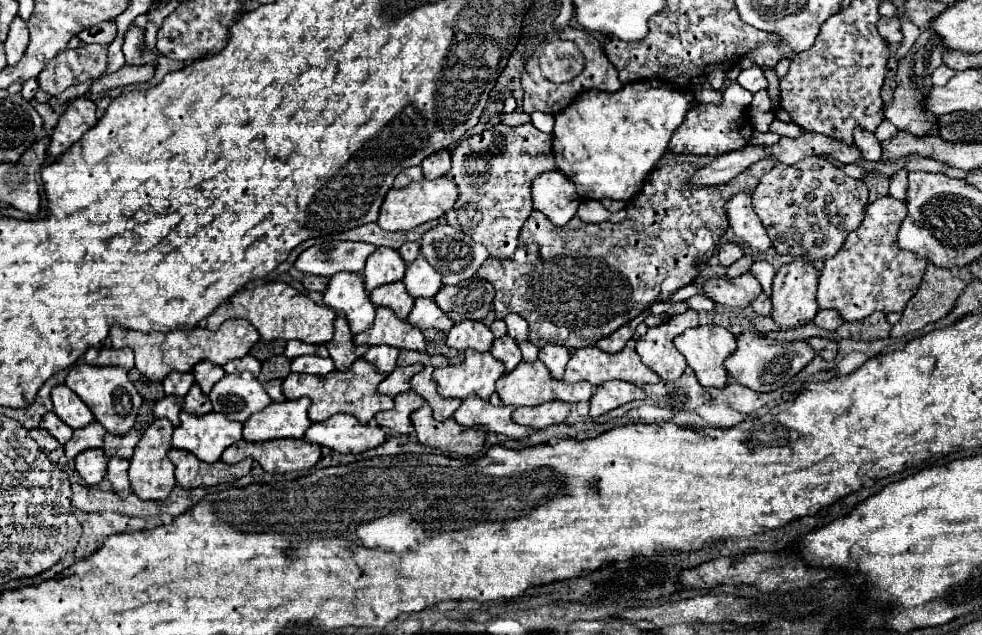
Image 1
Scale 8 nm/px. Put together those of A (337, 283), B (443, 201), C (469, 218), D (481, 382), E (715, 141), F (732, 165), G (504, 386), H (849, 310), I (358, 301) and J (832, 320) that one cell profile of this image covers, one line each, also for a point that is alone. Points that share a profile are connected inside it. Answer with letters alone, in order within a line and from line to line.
A I
B
C
D
E
F
G
H
J

